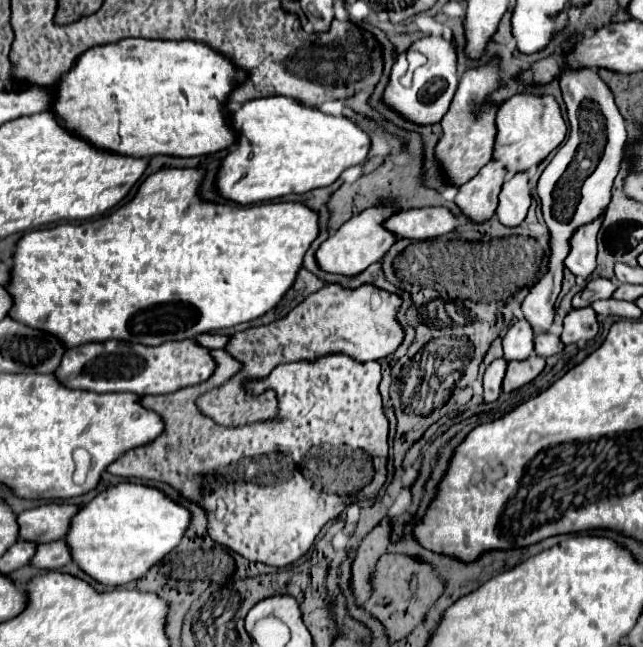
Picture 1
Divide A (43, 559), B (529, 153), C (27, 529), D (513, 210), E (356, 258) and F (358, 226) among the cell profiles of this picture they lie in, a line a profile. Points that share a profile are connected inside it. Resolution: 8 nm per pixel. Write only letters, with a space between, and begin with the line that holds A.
A
B
C
D
E F

